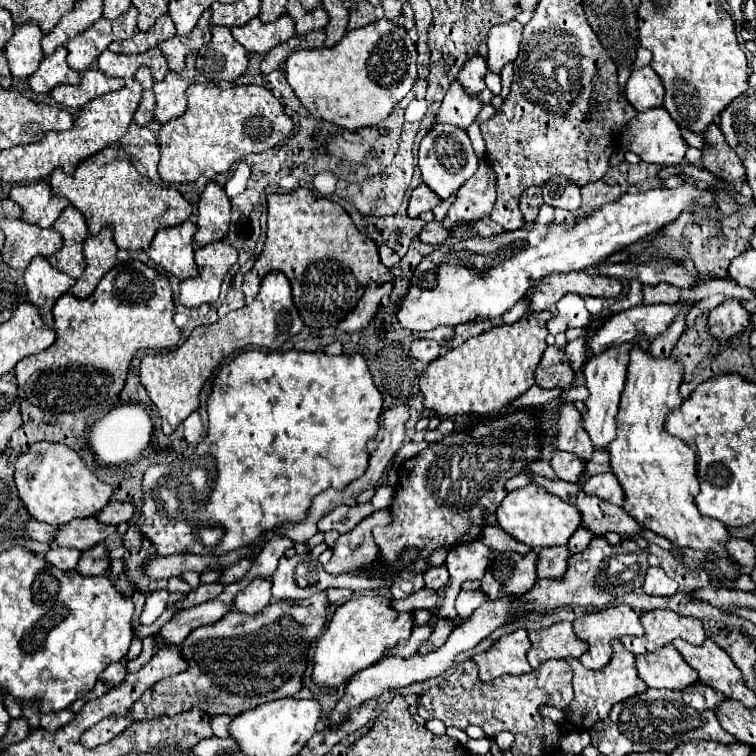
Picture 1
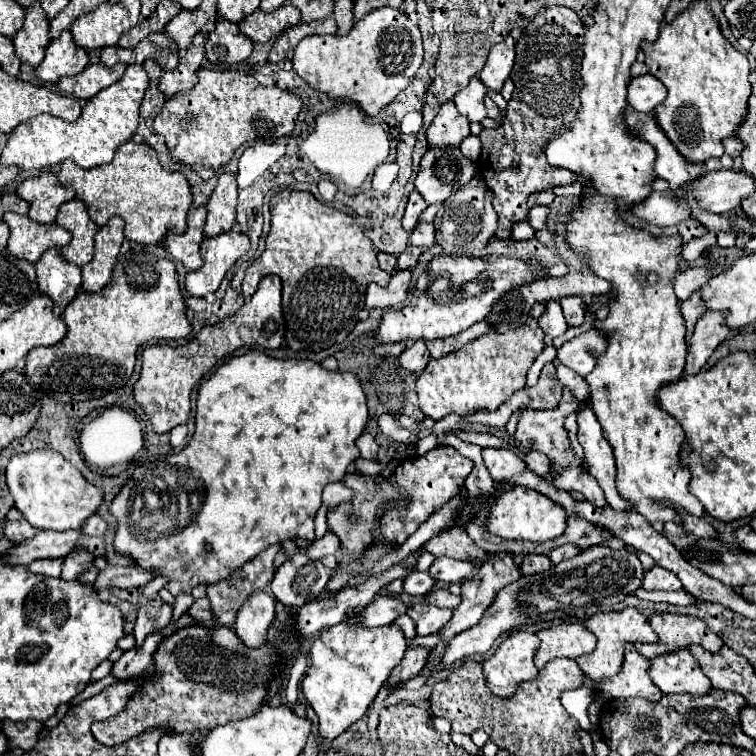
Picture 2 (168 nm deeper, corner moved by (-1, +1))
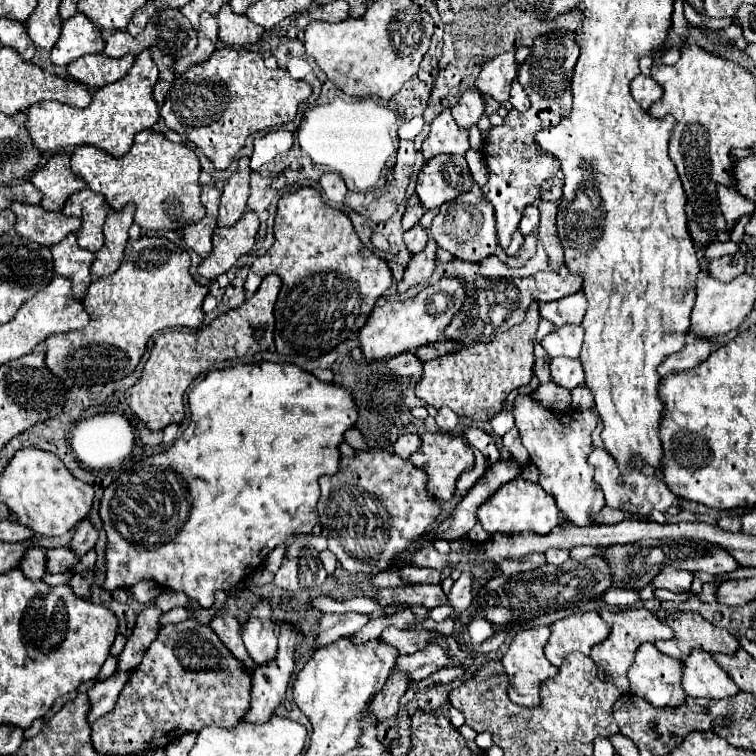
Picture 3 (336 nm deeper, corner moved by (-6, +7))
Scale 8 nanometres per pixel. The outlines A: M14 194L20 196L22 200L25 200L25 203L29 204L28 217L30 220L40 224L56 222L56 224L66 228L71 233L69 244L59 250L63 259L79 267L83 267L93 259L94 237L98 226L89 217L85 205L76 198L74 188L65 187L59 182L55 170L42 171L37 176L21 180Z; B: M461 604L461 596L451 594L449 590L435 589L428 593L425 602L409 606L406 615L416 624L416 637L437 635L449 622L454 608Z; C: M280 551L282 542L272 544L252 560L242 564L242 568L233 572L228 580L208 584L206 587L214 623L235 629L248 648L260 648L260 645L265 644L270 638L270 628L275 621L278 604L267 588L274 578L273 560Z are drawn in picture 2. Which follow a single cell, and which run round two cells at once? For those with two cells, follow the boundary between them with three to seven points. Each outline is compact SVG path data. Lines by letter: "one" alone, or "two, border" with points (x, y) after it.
A: two, border (75, 198), (65, 201), (58, 208), (55, 214), (56, 221)
B: two, border (425, 602), (441, 607), (449, 607), (452, 610)
C: two, border (266, 590), (259, 589), (254, 591), (240, 605), (233, 621), (234, 628)

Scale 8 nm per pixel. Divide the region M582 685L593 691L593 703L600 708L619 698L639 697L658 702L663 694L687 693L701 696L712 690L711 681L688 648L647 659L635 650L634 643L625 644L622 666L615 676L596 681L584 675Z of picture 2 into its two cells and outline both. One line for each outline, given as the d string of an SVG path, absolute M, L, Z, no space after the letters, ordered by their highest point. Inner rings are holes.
M628 643L624 646L621 669L615 676L596 681L584 675L582 685L593 691L593 703L600 708L619 698L639 697L658 702L663 692L649 679L648 668L649 659L635 650L634 643Z
M688 648L649 659L647 674L663 694L701 696L712 690L711 681Z

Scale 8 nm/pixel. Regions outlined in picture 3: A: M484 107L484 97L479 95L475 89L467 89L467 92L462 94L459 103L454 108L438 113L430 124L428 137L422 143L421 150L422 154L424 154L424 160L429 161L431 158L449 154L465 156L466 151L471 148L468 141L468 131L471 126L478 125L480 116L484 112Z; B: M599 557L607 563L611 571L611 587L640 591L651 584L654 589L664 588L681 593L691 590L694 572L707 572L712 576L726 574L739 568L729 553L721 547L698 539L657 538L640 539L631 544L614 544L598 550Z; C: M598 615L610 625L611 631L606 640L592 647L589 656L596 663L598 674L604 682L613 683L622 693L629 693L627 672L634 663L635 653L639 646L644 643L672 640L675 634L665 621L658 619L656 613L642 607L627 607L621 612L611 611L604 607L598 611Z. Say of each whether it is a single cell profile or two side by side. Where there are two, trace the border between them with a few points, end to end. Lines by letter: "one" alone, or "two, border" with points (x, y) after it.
A: two, border (450, 109), (449, 112), (455, 123), (461, 129), (467, 131)
B: two, border (693, 573), (686, 569), (667, 567), (662, 569), (653, 578), (651, 583)
C: one

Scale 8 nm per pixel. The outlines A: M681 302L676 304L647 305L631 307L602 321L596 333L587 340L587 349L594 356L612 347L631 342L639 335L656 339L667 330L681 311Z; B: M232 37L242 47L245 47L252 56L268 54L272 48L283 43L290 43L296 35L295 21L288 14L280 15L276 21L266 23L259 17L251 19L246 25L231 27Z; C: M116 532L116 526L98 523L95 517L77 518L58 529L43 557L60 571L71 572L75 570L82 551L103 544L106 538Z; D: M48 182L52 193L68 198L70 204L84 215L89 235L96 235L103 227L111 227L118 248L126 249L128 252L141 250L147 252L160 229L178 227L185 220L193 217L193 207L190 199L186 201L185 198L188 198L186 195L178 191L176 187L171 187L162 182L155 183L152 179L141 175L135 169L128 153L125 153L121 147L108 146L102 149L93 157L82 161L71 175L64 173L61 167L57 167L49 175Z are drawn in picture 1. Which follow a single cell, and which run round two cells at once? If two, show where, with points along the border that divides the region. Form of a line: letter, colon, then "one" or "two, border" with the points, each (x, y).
A: one
B: one
C: two, border (50, 546), (67, 546), (75, 548), (80, 552)
D: one

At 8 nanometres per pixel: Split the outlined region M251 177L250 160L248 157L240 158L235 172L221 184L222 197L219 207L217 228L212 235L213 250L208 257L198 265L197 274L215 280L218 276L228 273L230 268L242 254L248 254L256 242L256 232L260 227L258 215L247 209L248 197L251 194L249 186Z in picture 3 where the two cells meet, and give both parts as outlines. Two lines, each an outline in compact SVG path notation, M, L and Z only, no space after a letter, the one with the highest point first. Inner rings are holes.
M240 158L235 172L221 184L222 197L219 207L219 227L232 226L247 211L247 201L251 194L249 186L251 177L250 160Z
M249 210L244 211L234 225L217 226L212 235L213 250L198 265L197 274L214 281L218 276L228 273L242 254L252 250L259 227L258 215Z

